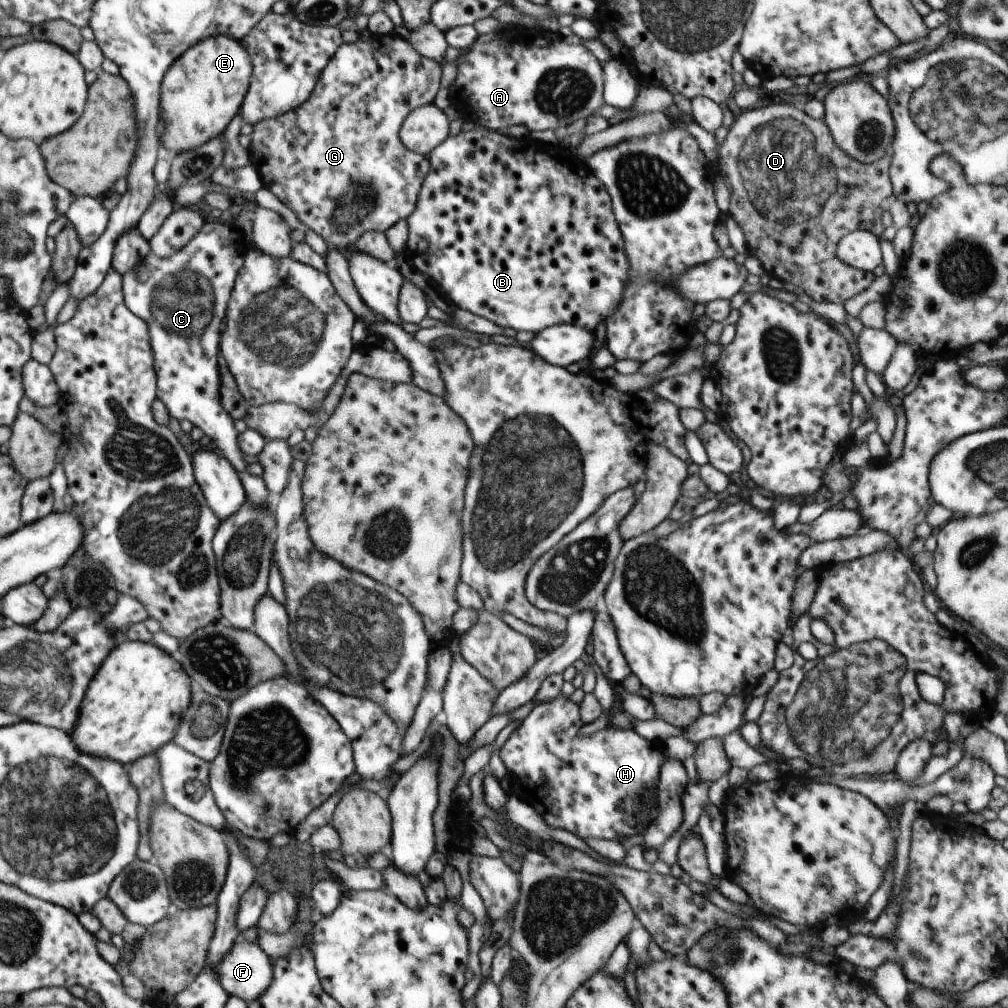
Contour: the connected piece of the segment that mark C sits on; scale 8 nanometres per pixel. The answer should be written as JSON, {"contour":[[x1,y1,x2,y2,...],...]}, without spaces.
{"contour":[[205,222,195,238,168,259,158,259,150,252,146,259,123,276,123,294,126,296,127,308,149,325,152,334,154,368,158,374,158,400,165,405,171,419,179,422,188,420,200,428,204,435,210,437,218,452,232,464,242,480,247,502,256,507,266,507,269,504,270,490,264,483,262,474,247,471,249,466,240,448,240,435,234,426,234,420,222,407,219,394,218,354,222,352,222,334,219,327,226,320,228,302,231,300,236,278,252,248,252,243,248,244,242,232,235,226]]}

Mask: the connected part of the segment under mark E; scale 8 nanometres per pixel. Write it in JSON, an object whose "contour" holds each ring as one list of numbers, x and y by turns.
{"contour":[[213,35,186,50,170,66,161,85,162,146,184,153,222,135,247,96,252,66,245,43,230,35]]}

